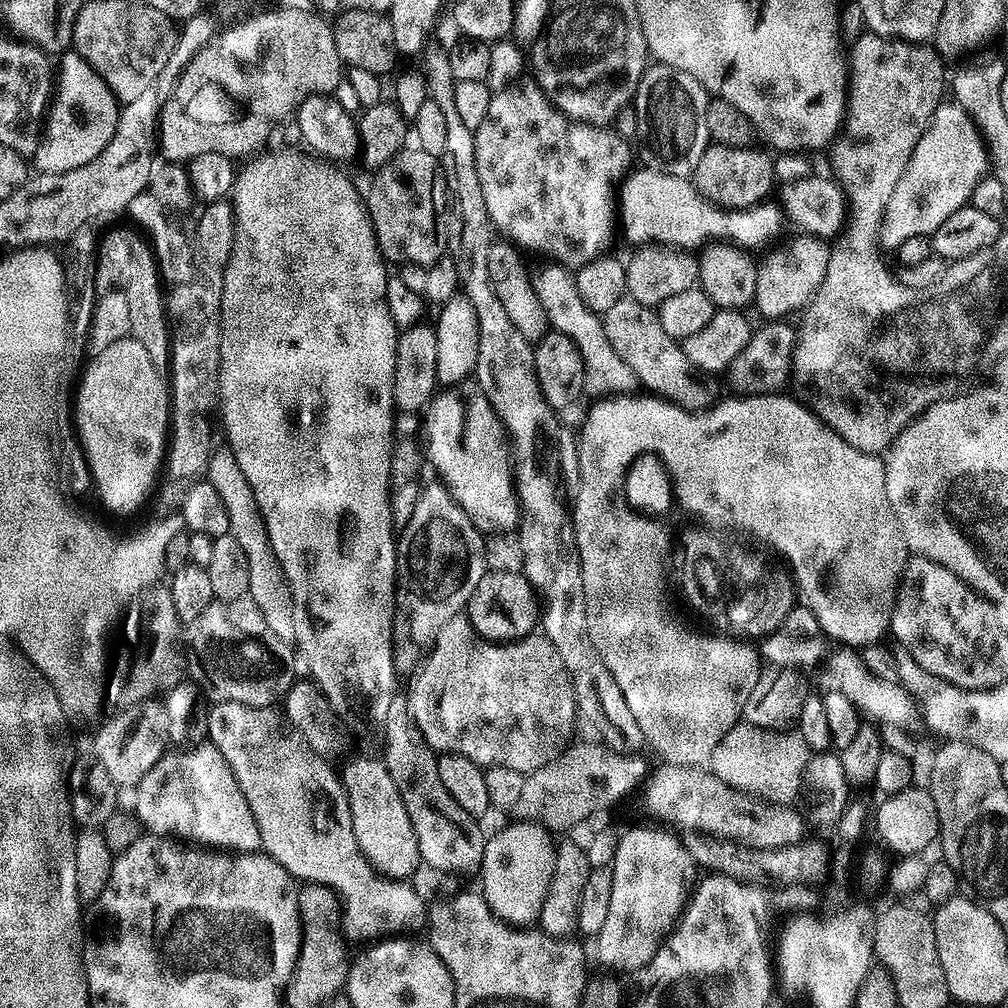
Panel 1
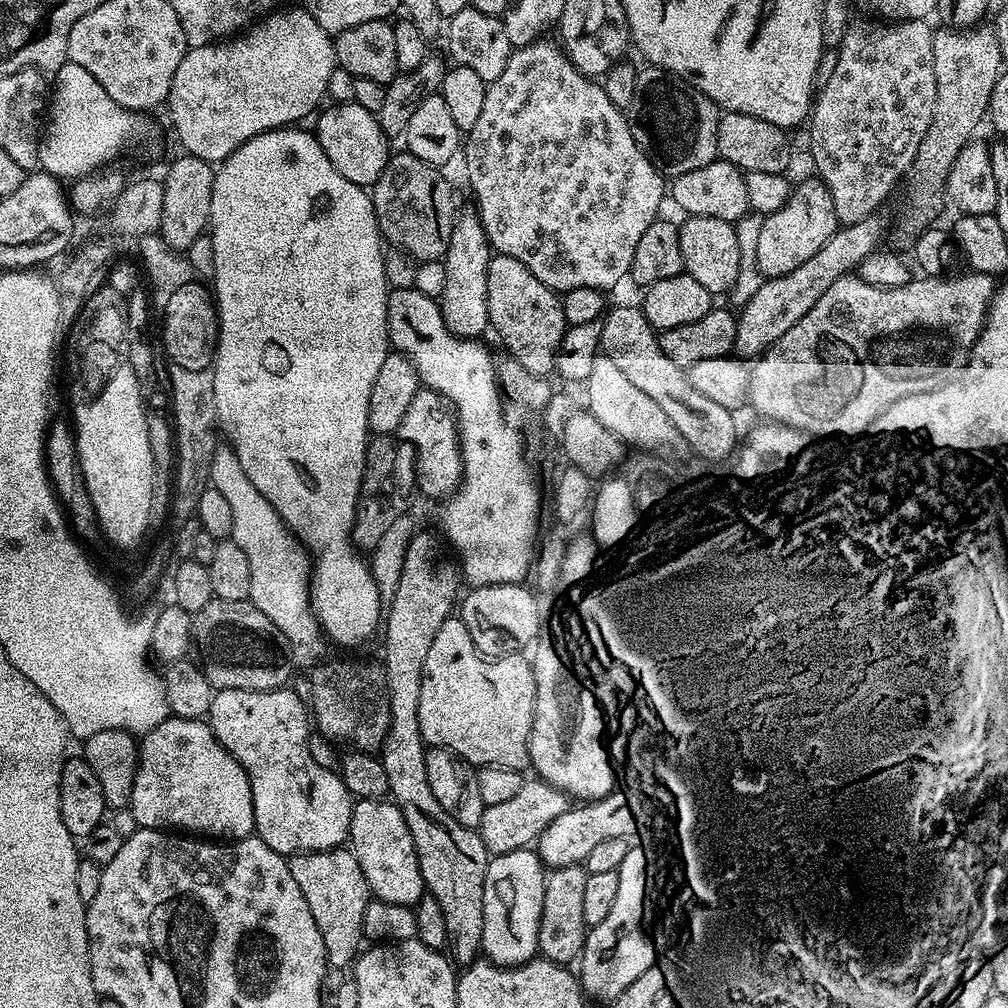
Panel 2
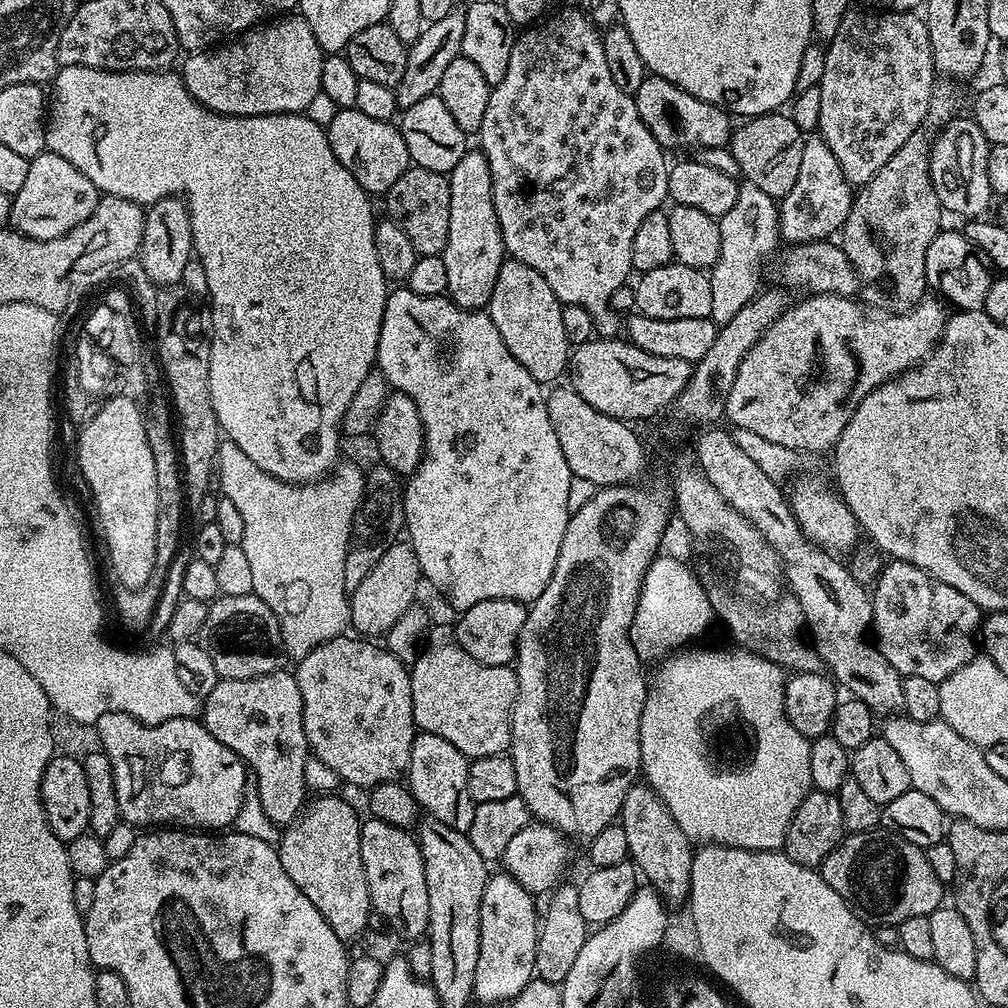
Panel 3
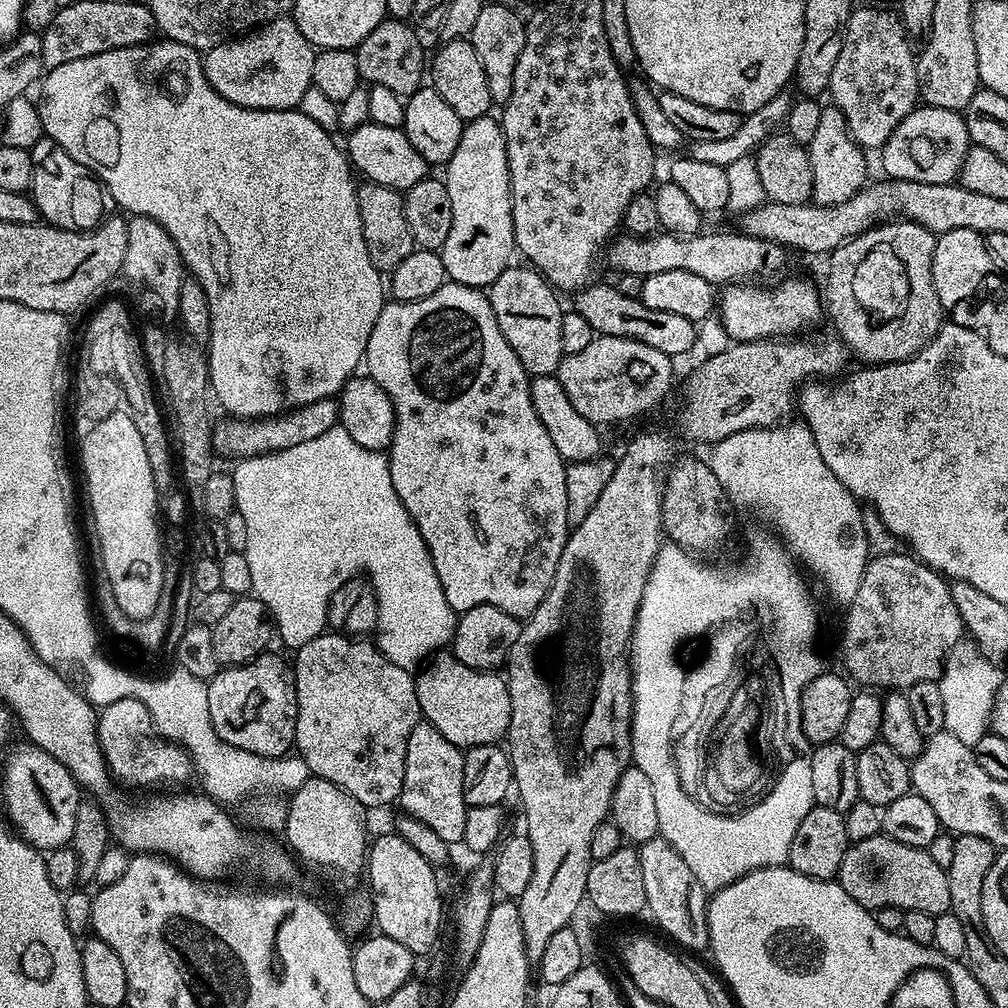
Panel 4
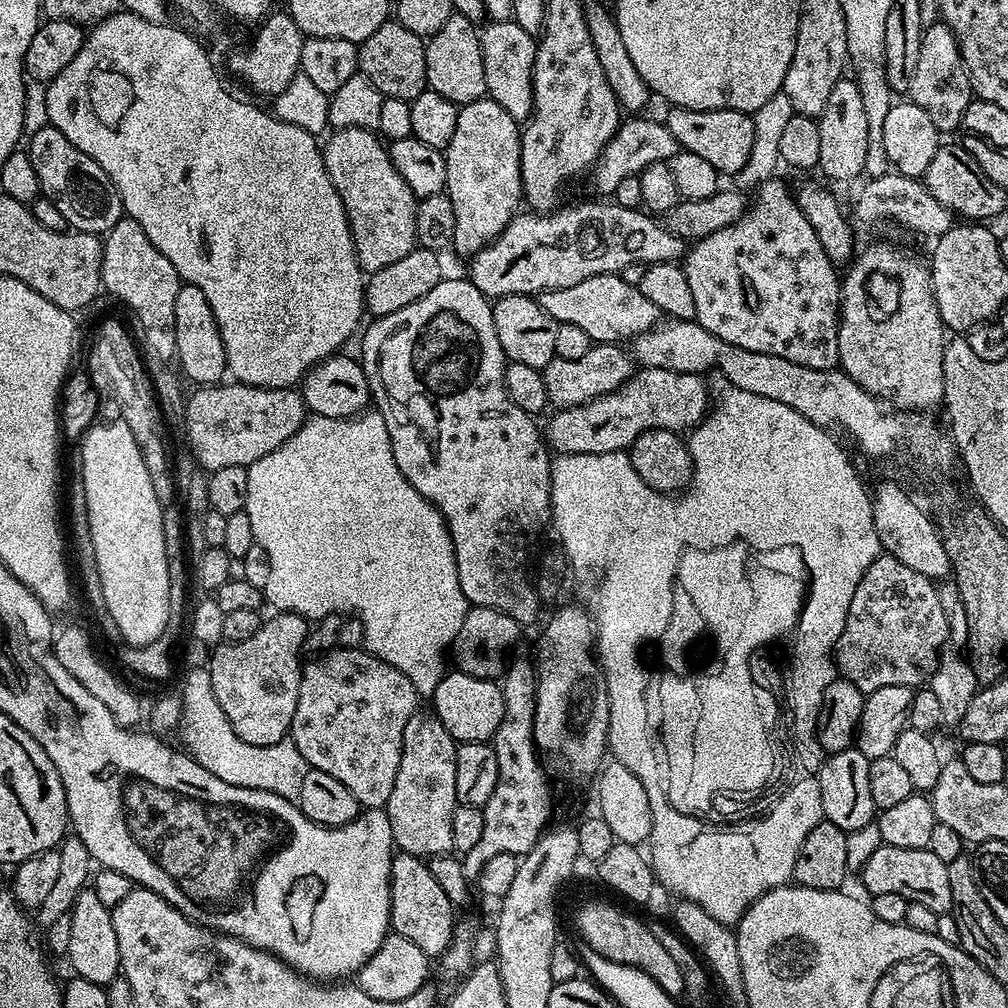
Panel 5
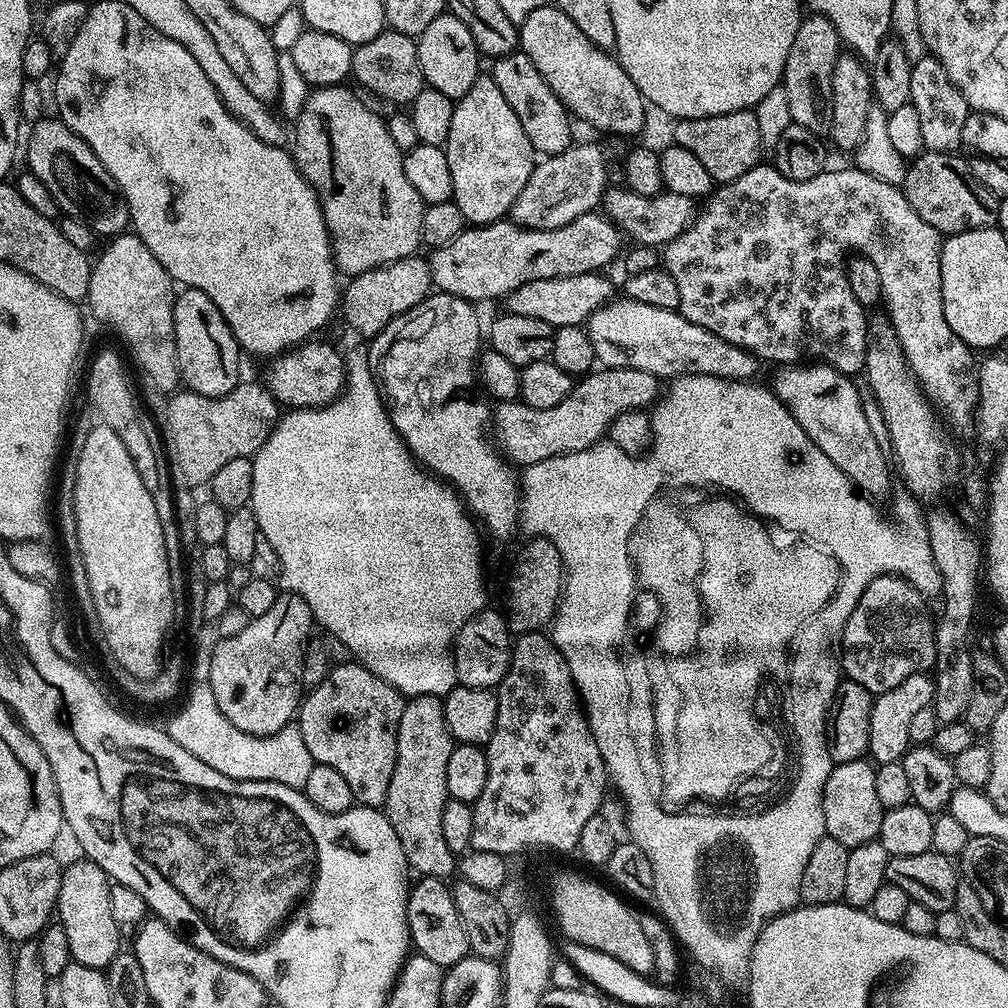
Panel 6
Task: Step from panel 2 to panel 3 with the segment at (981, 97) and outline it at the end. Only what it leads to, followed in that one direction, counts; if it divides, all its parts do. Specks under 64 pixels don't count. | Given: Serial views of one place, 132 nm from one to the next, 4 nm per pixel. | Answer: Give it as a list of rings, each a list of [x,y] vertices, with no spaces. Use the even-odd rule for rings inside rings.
[[[948,78],[941,79],[933,87],[930,110],[918,130],[906,138],[904,145],[878,174],[874,174],[872,181],[852,197],[850,214],[842,229],[842,247],[861,282],[859,299],[877,313],[909,312],[929,291],[926,250],[942,231],[942,209],[930,178],[928,154],[936,133],[957,119],[960,92],[955,87],[959,88]]]

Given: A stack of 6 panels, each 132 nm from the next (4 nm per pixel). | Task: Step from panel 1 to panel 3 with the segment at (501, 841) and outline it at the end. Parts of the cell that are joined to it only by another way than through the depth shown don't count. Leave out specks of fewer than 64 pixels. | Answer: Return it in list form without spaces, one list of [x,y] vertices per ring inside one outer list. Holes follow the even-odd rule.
[[[500,870],[489,875],[482,894],[478,970],[474,970],[474,996],[484,1004],[513,1000],[534,979],[536,971],[537,901],[513,876]]]

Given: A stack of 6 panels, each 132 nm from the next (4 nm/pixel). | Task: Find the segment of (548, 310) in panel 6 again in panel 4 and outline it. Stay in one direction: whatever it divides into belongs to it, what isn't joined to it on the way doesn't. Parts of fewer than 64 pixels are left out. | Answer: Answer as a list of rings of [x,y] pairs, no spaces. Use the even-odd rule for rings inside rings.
[[[593,282],[575,293],[574,300],[574,310],[582,314],[586,322],[590,322],[593,333],[646,342],[646,346],[654,346],[654,350],[662,350],[662,354],[673,358],[684,356],[691,348],[697,347],[697,325],[690,318],[666,314],[663,310],[650,310],[650,306],[646,306],[640,299],[625,296],[611,283]]]

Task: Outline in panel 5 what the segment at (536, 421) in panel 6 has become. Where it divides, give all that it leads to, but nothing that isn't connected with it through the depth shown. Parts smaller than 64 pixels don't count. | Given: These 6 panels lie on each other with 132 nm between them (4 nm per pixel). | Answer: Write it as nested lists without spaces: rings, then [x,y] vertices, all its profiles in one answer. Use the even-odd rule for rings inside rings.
[[[641,367],[633,371],[632,377],[610,394],[602,394],[582,406],[570,406],[553,411],[546,428],[546,443],[553,453],[570,454],[610,454],[624,452],[632,447],[634,438],[646,430],[665,428],[679,434],[687,433],[704,419],[710,408],[710,388],[704,385],[705,377],[694,372],[675,372],[661,368]]]

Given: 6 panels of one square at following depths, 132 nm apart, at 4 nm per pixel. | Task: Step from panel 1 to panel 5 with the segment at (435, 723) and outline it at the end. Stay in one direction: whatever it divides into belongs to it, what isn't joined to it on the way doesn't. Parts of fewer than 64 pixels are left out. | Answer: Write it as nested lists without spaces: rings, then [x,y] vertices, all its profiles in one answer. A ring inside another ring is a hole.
[[[448,670],[432,692],[430,703],[431,711],[435,712],[442,726],[446,726],[446,730],[450,730],[452,737],[459,743],[483,744],[491,741],[502,722],[504,689],[496,680],[474,678],[459,670]]]

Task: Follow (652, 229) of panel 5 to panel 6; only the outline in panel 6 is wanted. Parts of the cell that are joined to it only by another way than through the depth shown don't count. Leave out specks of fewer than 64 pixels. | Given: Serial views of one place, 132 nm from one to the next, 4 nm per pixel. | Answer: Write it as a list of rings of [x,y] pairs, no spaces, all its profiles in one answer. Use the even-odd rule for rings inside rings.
[[[596,210],[557,228],[522,228],[505,218],[495,224],[465,227],[454,242],[431,249],[427,261],[432,283],[439,291],[469,302],[496,300],[499,296],[507,298],[526,282],[604,270],[616,255],[616,259],[621,255],[620,240],[620,229]]]

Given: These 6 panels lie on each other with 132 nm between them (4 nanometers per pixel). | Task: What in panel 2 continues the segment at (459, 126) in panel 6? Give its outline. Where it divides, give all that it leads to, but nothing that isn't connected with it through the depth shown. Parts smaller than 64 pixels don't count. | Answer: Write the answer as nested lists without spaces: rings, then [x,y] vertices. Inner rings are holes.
[[[475,211],[457,215],[456,225],[450,234],[450,246],[444,255],[444,269],[446,270],[446,286],[439,298],[442,322],[456,336],[464,340],[475,340],[483,337],[483,332],[489,331],[488,322],[488,287],[486,274],[488,263],[492,261],[493,250],[486,238],[486,230],[482,226],[480,217]]]

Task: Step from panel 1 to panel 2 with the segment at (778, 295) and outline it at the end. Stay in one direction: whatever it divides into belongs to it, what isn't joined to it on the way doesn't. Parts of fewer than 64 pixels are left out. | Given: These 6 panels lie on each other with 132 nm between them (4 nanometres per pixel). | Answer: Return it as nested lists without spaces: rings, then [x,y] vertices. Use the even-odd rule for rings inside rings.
[[[819,178],[804,180],[791,189],[786,203],[773,213],[762,219],[762,230],[758,233],[758,254],[756,265],[761,277],[790,274],[790,270],[802,266],[802,262],[810,262],[822,246],[832,237],[838,227],[834,214],[834,202],[830,198],[830,190]]]

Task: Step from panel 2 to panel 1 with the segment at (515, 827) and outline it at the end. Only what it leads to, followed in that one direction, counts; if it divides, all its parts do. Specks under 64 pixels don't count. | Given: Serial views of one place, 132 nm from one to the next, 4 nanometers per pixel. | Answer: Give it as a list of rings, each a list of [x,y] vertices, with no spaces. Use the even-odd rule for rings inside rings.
[[[599,742],[569,743],[559,756],[546,762],[546,766],[525,775],[526,786],[518,797],[518,802],[510,809],[511,815],[514,815],[517,821],[540,824],[552,834],[564,832],[567,828],[578,827],[583,820],[590,819],[599,808],[608,808],[622,799],[627,792],[641,787],[642,781],[649,775],[650,767],[648,768],[646,761],[628,755],[612,752]]]

